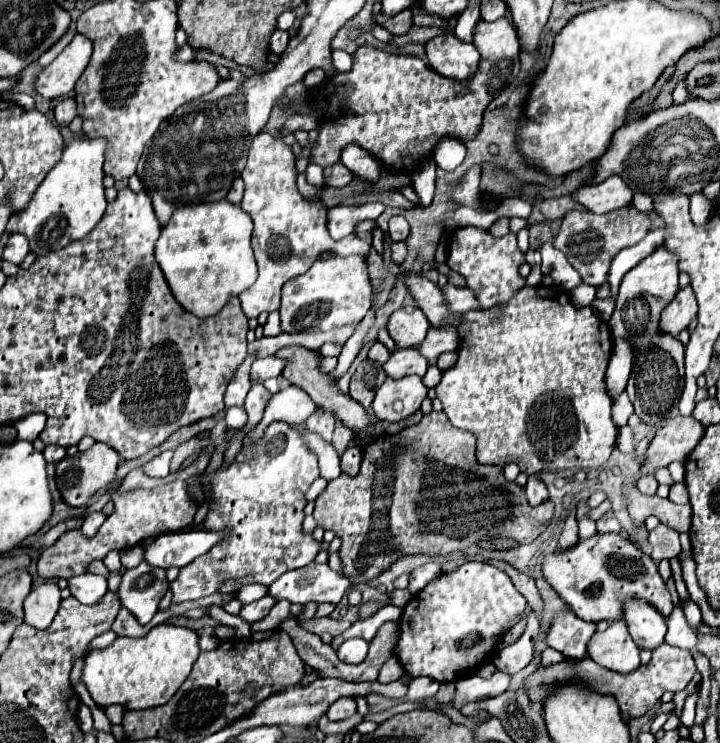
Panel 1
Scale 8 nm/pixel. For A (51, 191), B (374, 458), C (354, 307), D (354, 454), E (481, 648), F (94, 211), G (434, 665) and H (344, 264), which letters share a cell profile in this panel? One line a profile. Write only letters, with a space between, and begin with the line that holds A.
A F
B
C H
D
E G

